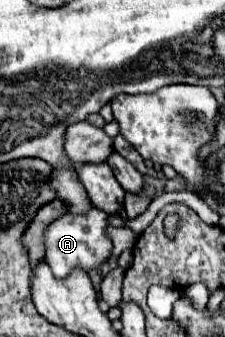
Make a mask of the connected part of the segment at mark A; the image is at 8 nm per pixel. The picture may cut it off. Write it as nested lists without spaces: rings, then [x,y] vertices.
[[[92,207],[86,214],[64,214],[46,228],[42,240],[46,246],[44,260],[56,278],[66,278],[74,268],[82,268],[84,272],[96,270],[110,258],[114,246],[105,230],[107,217],[103,210]]]

